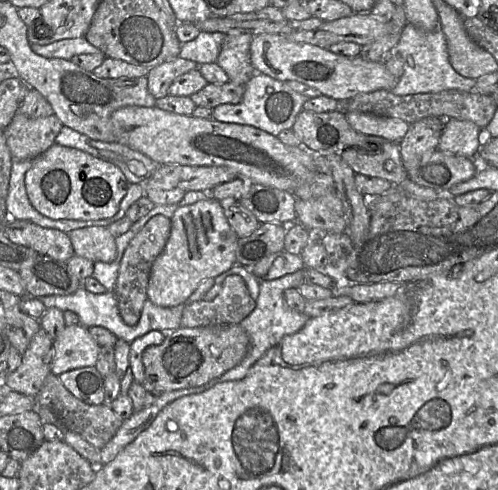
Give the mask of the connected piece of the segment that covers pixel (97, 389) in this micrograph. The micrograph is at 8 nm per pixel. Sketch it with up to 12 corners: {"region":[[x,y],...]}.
{"region":[[95,366],[59,375],[66,389],[90,405],[104,402]]}

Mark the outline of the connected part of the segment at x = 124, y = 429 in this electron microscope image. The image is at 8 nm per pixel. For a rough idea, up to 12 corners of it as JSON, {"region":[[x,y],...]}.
{"region":[[200,386],[161,392],[151,406],[123,420],[100,450],[102,464],[111,462],[152,424],[166,405],[204,392]]}

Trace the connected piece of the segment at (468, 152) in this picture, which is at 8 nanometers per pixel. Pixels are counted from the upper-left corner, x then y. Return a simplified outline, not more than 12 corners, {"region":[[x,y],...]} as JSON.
{"region":[[443,119],[439,150],[476,159],[478,125]]}

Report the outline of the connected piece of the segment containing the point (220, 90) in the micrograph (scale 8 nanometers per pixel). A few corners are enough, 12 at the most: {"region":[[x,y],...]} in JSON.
{"region":[[208,83],[190,98],[197,106],[213,109],[238,104],[243,84]]}

